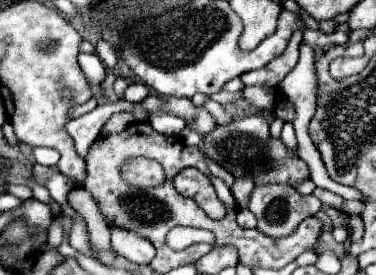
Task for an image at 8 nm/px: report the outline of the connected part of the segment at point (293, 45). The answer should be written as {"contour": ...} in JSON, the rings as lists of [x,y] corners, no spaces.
{"contour":[[[299,30],[293,31],[291,41],[285,49],[283,55],[279,55],[275,61],[265,65],[263,69],[243,73],[241,79],[245,85],[265,85],[267,89],[279,87],[279,83],[285,79],[285,75],[297,65],[299,61],[299,45],[302,41],[303,33]]]}

